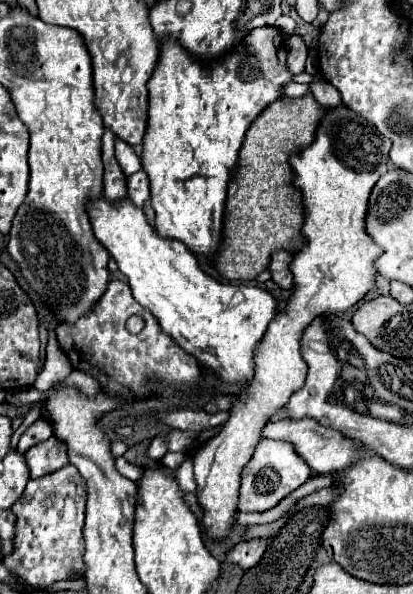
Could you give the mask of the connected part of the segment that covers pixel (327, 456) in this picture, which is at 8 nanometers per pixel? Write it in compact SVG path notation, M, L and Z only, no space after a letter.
M285 417L285 419L273 421L273 423L269 423L265 427L263 435L269 437L269 439L281 439L281 441L291 443L295 447L295 451L299 453L299 457L311 467L311 471L315 475L339 471L339 469L355 463L357 457L359 457L359 449L355 445L355 441L349 441L339 431L323 427L313 417L301 417L301 419L289 419L289 417Z

